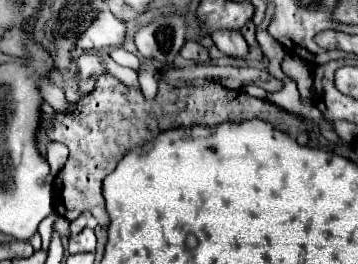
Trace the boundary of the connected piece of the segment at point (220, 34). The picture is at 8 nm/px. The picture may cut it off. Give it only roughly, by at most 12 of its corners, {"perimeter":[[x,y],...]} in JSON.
{"perimeter":[[218,30],[210,38],[228,56],[244,56],[246,40],[238,30]]}

